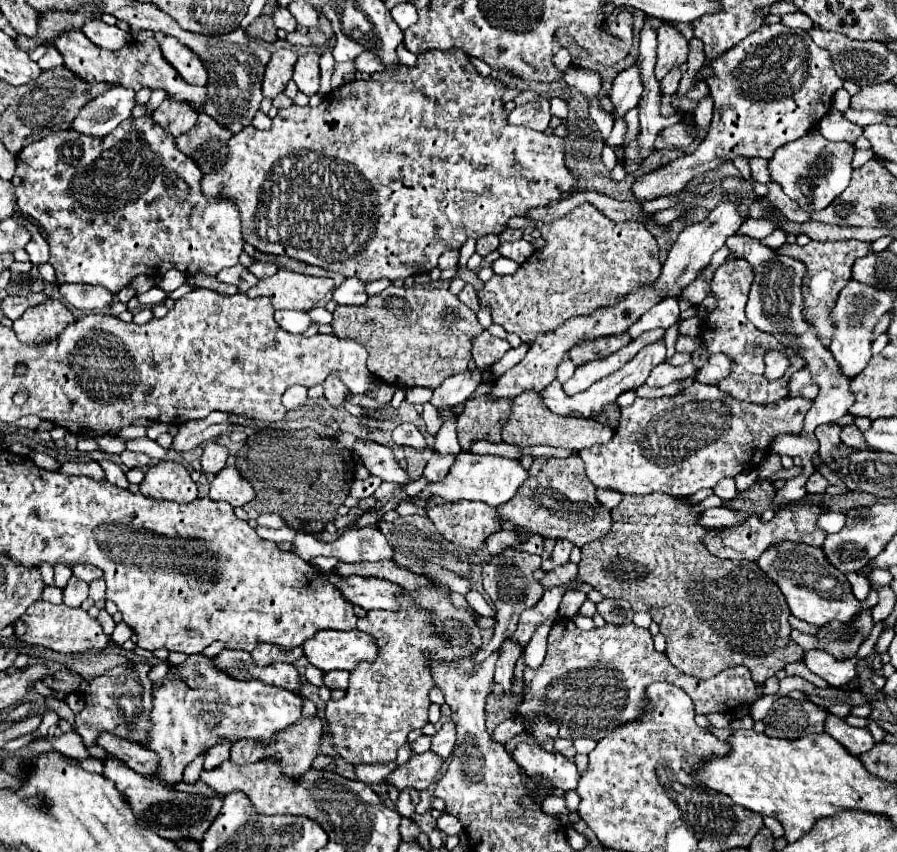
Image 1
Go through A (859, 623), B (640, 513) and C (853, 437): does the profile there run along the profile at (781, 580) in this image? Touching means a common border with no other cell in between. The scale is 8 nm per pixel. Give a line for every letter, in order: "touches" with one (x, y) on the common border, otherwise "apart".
A: touches (839, 620)
B: touches (775, 584)
C: apart

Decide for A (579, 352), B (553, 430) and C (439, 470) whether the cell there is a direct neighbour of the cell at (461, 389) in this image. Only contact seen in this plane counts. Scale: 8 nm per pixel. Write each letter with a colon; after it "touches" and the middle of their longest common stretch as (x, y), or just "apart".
A: apart
B: apart
C: apart

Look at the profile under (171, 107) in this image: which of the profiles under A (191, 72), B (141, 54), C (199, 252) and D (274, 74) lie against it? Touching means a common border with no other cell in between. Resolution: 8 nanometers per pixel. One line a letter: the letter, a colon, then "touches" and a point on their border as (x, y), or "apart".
A: apart
B: touches (184, 101)
C: touches (162, 127)
D: apart

